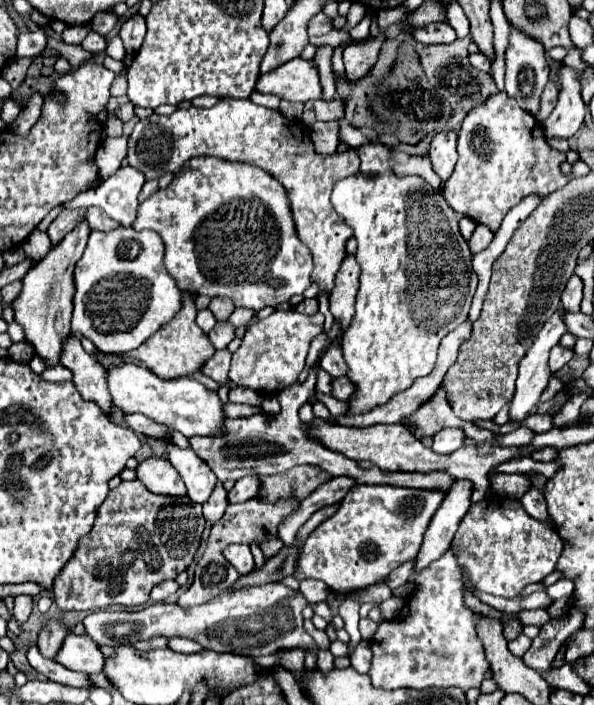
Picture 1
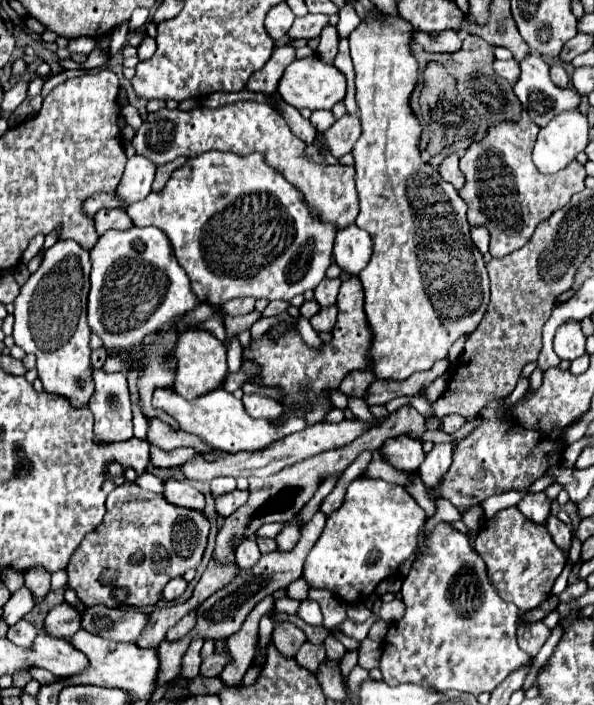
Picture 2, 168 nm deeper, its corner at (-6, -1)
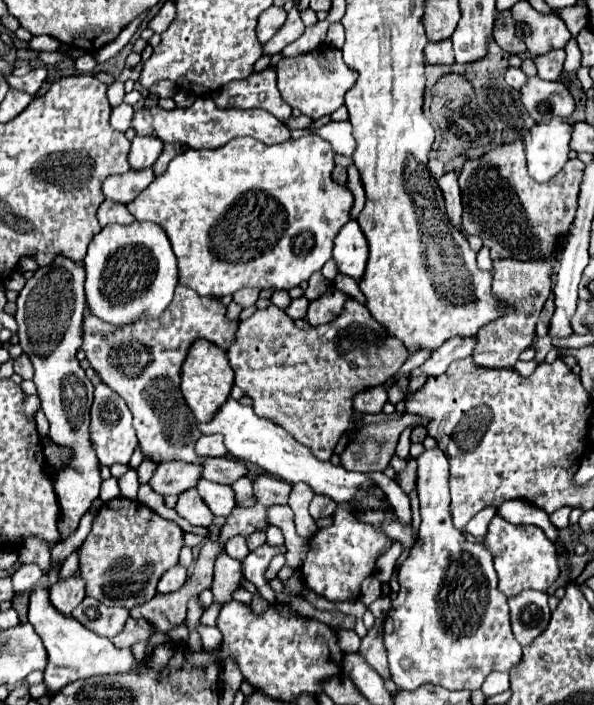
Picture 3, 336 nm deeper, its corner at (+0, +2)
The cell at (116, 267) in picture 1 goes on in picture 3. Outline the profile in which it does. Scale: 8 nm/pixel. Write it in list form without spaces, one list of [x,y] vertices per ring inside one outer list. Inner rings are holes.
[[[136,220],[128,226],[110,224],[102,228],[102,232],[88,246],[88,254],[84,258],[84,270],[86,270],[86,300],[90,306],[90,312],[114,326],[130,324],[138,320],[142,314],[150,318],[158,318],[158,314],[162,314],[170,304],[174,296],[174,288],[178,284],[178,266],[176,266],[176,256],[172,252],[170,240],[166,232],[154,222]]]

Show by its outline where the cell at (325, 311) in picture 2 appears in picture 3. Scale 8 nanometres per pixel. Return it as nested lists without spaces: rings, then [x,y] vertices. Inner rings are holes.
[[[330,286],[326,290],[326,294],[322,294],[320,298],[310,302],[308,324],[310,326],[320,326],[320,324],[332,322],[344,310],[346,300],[348,300],[348,294],[342,294],[342,290],[338,290],[336,286]]]

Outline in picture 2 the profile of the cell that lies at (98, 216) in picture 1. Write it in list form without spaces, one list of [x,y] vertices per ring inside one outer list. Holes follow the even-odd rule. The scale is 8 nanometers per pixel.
[[[100,209],[94,215],[94,225],[96,225],[96,233],[104,235],[108,229],[126,231],[132,227],[132,221],[124,209]]]

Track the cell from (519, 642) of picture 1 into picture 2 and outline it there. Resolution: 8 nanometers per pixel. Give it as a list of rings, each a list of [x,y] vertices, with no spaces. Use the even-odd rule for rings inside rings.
[[[542,621],[534,625],[520,625],[518,627],[518,647],[524,649],[530,657],[534,657],[540,651],[540,647],[546,643],[548,635],[550,635],[550,629]]]

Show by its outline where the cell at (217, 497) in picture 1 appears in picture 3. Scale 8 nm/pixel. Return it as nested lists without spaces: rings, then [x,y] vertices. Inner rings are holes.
[[[182,284],[176,286],[174,300],[158,318],[144,316],[138,318],[138,322],[116,328],[90,312],[86,314],[82,322],[82,350],[100,380],[120,394],[134,414],[134,430],[138,434],[144,460],[156,464],[166,460],[200,464],[204,468],[202,476],[218,484],[230,484],[248,474],[246,464],[236,458],[202,458],[196,454],[194,442],[202,436],[202,432],[196,428],[194,414],[180,390],[182,364],[190,346],[202,338],[226,352],[234,344],[238,324],[240,320],[226,318],[226,306],[220,298],[200,298],[194,290]]]

